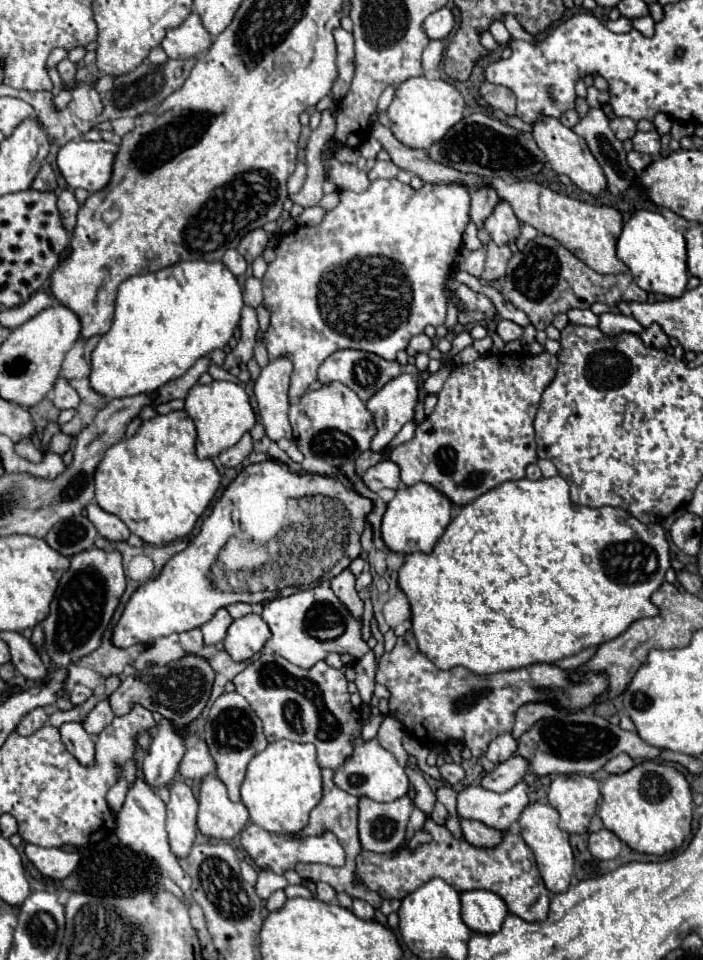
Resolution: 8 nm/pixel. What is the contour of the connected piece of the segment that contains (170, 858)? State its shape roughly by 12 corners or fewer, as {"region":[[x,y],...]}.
{"region":[[144,780],[128,790],[114,834],[190,896],[168,844],[166,806]]}

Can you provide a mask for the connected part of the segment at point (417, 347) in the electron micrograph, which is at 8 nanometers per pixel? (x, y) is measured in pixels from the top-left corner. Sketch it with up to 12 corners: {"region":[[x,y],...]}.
{"region":[[426,334],[414,336],[406,348],[408,356],[432,350]]}

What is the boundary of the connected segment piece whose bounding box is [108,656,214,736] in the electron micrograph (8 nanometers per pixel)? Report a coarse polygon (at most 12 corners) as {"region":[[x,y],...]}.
{"region":[[184,656],[146,666],[108,696],[116,716],[144,704],[186,736],[214,672]]}

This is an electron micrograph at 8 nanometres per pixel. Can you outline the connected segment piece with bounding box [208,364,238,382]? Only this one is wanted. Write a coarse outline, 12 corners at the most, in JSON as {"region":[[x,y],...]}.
{"region":[[210,364],[208,374],[214,380],[238,382],[236,376],[228,374],[228,370]]}

